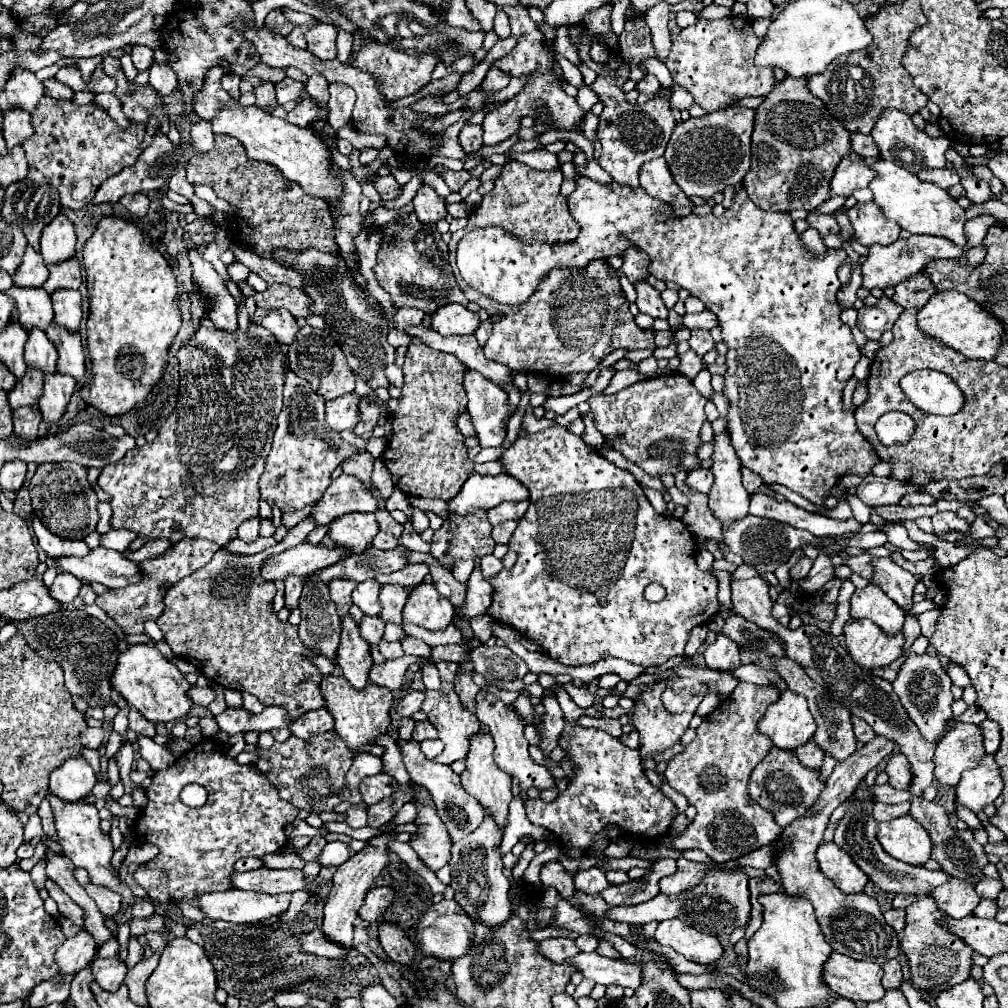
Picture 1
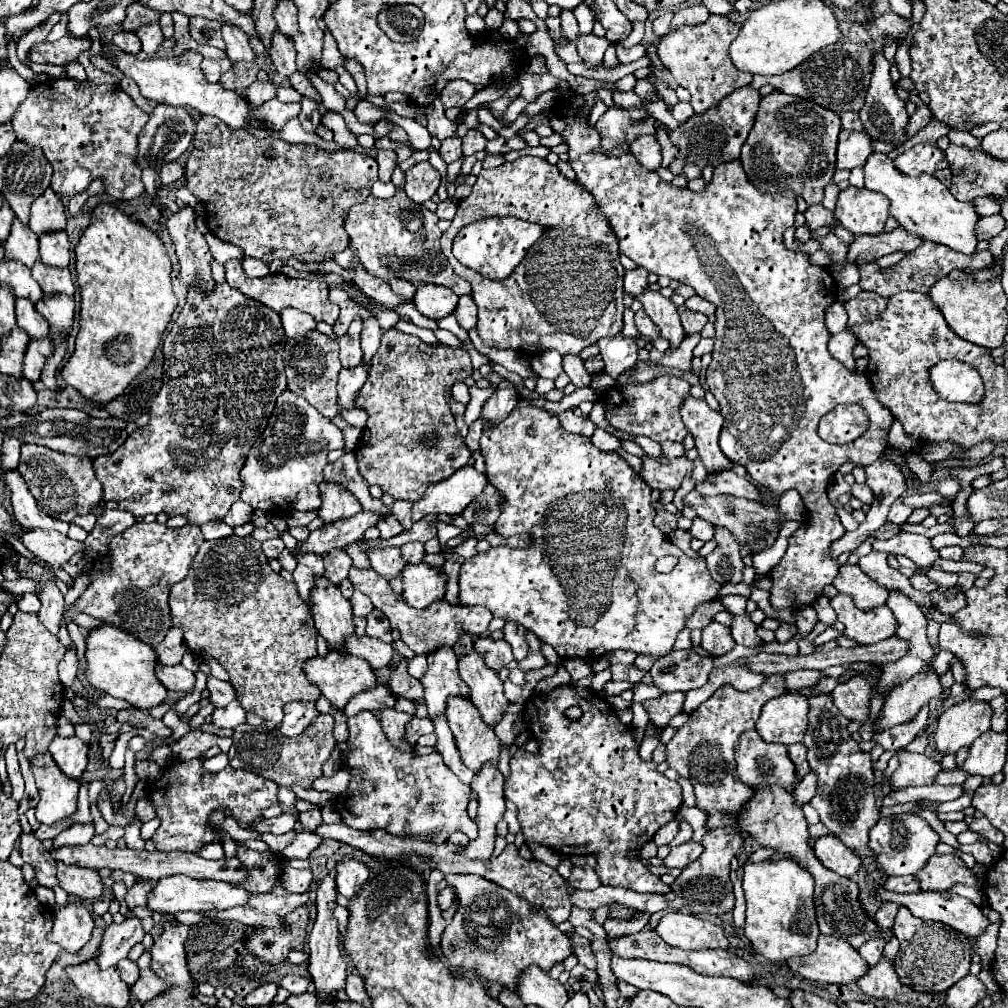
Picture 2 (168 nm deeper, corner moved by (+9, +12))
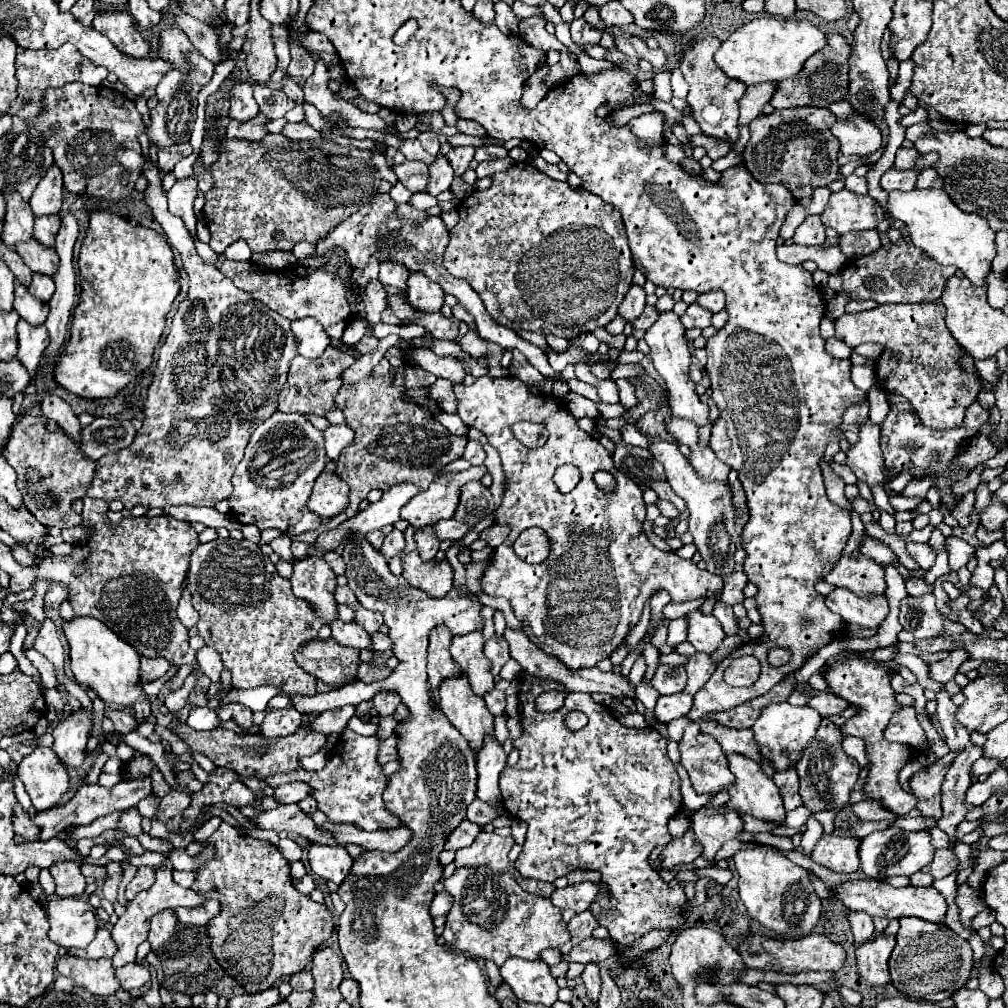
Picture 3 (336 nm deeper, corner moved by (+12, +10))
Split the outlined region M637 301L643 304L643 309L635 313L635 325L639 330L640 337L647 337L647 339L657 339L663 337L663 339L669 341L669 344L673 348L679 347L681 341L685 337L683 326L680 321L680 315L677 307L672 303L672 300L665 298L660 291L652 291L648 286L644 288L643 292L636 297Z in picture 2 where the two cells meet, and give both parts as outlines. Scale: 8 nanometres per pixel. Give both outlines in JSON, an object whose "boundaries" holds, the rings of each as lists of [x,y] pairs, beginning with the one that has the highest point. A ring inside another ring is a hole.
{"boundaries":[[[[648,286],[636,297],[643,304],[646,315],[649,315],[659,326],[660,337],[667,341],[673,348],[679,347],[685,337],[683,326],[677,307],[672,300],[665,298],[660,291],[652,291]]],[[[644,309],[637,311],[634,316],[635,325],[637,325],[640,337],[647,337],[647,339],[653,340],[660,337],[659,326],[654,323],[649,315],[646,315]]]]}

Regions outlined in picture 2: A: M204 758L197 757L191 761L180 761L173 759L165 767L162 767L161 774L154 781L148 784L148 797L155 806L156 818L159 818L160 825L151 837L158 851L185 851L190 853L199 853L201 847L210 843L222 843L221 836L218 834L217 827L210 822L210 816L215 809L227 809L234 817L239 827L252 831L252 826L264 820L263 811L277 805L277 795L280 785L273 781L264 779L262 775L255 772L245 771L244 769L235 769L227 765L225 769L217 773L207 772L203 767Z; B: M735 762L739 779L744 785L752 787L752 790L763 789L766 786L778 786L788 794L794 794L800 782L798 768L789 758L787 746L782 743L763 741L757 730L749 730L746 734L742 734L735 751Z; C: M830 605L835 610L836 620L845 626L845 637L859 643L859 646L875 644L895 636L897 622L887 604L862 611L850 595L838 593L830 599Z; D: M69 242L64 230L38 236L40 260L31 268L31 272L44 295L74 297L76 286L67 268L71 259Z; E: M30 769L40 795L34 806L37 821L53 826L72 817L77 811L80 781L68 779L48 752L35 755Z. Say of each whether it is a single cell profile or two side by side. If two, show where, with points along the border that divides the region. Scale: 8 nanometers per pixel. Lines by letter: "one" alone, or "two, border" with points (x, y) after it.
A: one
B: one
C: one
D: two, border (38, 261), (44, 265), (66, 268)
E: one

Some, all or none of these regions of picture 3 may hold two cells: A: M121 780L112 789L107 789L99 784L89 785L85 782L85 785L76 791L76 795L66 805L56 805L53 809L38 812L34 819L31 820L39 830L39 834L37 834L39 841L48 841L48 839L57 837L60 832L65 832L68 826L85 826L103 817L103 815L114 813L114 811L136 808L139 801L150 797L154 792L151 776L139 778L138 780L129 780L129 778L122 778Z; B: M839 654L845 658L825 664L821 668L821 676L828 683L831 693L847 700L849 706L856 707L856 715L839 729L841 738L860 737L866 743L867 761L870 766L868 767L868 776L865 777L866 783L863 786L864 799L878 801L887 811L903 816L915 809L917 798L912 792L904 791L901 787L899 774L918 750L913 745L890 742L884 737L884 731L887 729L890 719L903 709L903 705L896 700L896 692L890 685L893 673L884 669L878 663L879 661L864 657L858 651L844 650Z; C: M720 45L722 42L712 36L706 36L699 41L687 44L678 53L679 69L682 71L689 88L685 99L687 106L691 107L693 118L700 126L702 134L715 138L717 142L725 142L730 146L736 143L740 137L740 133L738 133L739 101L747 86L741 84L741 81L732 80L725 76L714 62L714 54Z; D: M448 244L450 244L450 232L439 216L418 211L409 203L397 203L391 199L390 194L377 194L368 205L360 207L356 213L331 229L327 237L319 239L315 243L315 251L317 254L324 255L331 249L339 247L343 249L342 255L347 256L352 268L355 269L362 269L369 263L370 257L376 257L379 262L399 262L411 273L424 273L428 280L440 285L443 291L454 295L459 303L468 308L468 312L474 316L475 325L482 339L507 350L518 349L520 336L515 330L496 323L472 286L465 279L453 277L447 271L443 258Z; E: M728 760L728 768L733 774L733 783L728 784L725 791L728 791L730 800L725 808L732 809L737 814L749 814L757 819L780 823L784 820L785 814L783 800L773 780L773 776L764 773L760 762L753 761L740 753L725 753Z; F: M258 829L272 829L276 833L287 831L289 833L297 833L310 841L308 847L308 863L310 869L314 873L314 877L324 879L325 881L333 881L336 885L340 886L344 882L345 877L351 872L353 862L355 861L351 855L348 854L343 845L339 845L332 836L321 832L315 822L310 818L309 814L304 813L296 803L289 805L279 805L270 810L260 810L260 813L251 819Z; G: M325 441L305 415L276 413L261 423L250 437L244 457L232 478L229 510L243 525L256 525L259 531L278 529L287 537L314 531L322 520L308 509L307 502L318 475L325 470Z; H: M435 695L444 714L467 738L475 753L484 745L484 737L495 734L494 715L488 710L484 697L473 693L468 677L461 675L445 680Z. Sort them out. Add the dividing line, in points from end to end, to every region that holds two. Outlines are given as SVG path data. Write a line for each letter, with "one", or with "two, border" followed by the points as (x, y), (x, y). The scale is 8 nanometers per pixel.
A: one
B: one
C: one
D: one
E: one
F: two, border (311, 843), (335, 843), (338, 845)
G: one
H: one

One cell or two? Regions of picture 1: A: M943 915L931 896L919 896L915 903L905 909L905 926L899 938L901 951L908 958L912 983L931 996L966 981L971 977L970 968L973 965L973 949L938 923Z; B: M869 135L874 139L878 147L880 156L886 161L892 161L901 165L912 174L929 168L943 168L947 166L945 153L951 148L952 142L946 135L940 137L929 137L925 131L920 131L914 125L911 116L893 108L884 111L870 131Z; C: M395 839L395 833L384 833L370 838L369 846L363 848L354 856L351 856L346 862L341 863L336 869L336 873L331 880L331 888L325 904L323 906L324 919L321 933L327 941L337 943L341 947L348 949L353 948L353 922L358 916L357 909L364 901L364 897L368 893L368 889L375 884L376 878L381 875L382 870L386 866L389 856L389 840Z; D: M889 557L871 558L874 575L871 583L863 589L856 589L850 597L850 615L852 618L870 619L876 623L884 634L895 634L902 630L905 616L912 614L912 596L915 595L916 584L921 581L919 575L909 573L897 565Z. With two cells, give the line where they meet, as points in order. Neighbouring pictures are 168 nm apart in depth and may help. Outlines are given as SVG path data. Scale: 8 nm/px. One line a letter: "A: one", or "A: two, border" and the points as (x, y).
A: one
B: one
C: one
D: two, border (871, 582), (877, 584), (901, 608), (905, 615)

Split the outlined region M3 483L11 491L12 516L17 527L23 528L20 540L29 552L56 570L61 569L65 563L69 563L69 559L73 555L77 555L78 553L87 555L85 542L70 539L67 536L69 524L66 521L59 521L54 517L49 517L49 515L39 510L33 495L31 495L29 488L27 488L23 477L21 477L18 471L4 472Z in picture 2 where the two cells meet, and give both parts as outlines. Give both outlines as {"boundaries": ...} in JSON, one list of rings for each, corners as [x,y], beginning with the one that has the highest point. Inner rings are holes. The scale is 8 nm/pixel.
{"boundaries":[[[[6,471],[3,483],[11,491],[12,516],[17,527],[24,530],[54,530],[67,535],[69,524],[41,512],[18,471]]],[[[24,530],[20,537],[23,545],[35,557],[39,557],[53,569],[61,569],[78,553],[87,555],[86,543],[70,539],[54,530]]]]}

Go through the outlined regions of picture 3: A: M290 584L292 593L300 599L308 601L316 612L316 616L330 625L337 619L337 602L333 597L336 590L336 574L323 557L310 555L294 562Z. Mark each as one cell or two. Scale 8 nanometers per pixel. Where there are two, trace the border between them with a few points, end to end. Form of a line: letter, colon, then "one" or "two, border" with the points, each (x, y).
A: one

